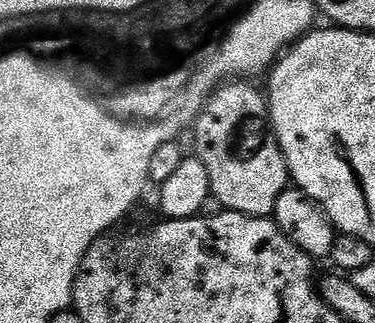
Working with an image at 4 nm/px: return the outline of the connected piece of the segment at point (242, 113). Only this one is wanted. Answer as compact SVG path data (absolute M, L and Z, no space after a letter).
M226 82L214 89L205 101L206 109L198 116L194 124L194 144L198 147L196 159L204 162L208 170L210 195L228 212L239 212L249 216L273 217L274 207L291 183L290 171L284 154L275 138L268 119L268 100L253 88L250 82Z

